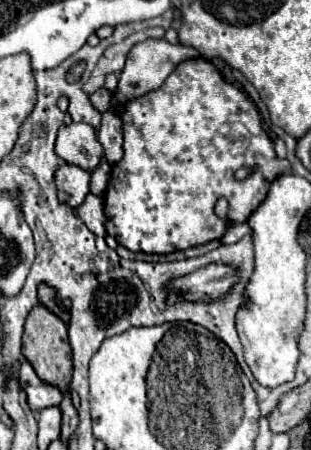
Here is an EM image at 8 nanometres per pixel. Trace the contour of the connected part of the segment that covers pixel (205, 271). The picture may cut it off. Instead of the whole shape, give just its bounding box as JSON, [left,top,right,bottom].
[165,262,241,306]

